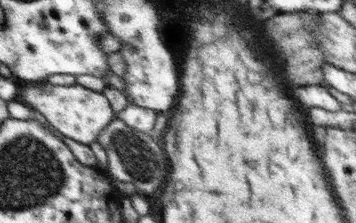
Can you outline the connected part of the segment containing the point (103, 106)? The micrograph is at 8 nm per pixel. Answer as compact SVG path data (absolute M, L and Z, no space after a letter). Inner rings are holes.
M31 85L22 89L21 97L46 116L47 122L53 125L64 136L76 139L79 143L89 145L96 141L98 135L113 119L113 111L103 92L91 91L77 85Z

